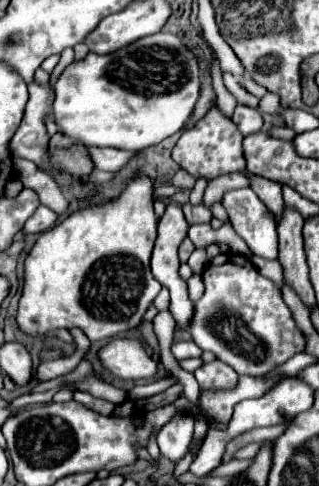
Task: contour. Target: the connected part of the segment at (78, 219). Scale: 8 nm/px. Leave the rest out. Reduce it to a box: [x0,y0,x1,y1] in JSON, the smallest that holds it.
[18,175,162,341]

